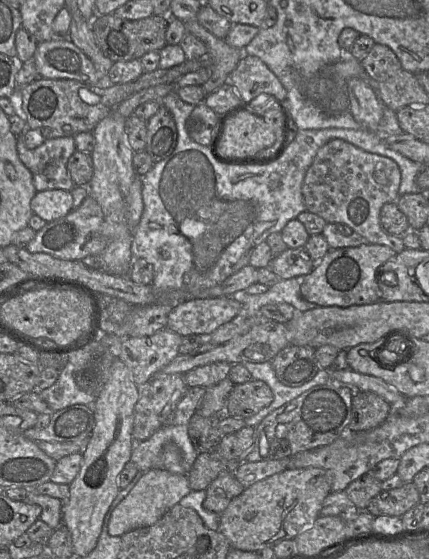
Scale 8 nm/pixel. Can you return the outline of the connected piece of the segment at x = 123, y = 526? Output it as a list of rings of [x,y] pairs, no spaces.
[[[149,469],[143,473],[130,493],[113,510],[108,523],[109,534],[121,537],[131,530],[155,524],[190,491],[187,475],[171,473],[164,469]]]

